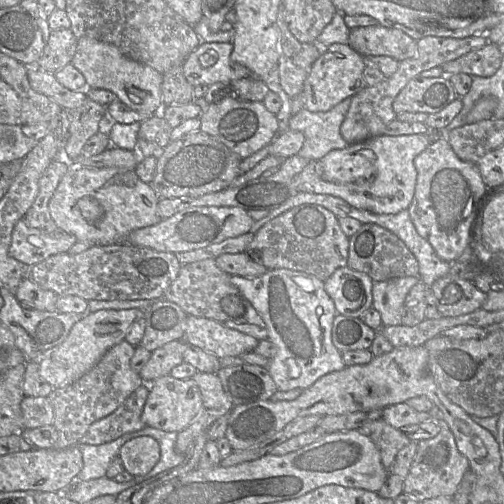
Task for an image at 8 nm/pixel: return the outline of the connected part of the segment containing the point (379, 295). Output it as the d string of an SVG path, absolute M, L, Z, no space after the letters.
M401 277L374 282L373 306L381 314L383 327L402 325L405 299L420 277Z

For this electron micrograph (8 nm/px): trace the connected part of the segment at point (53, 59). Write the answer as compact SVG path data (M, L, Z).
M71 27L52 30L37 65L55 74L72 62L77 42L78 37Z

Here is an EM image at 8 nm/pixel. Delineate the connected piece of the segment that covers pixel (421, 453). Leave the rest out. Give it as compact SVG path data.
M444 419L438 420L439 433L432 439L418 442L417 452L409 474L404 480L404 492L422 502L439 496L453 497L463 479L470 470L470 464L457 449L455 438Z

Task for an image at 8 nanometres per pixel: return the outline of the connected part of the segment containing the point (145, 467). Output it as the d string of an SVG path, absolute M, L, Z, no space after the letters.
M138 436L121 447L119 457L127 472L144 476L158 463L161 457L160 444L151 436Z

